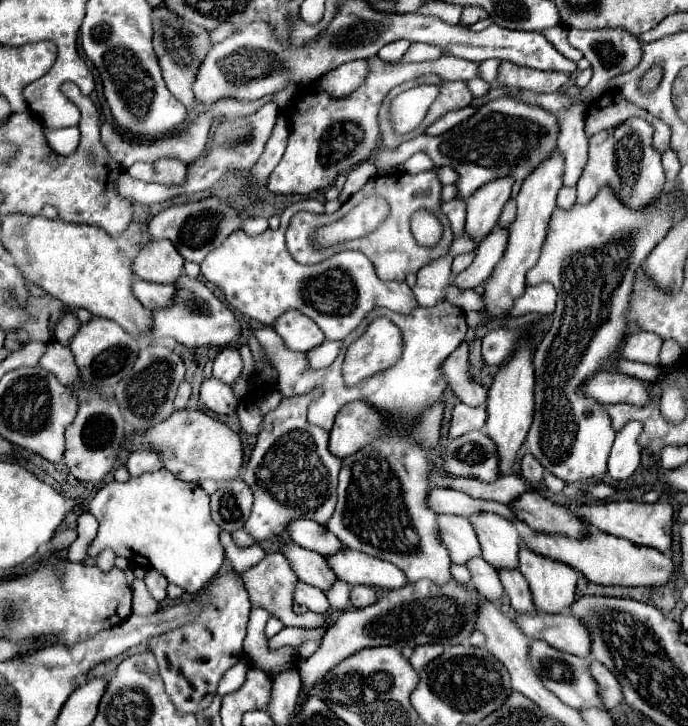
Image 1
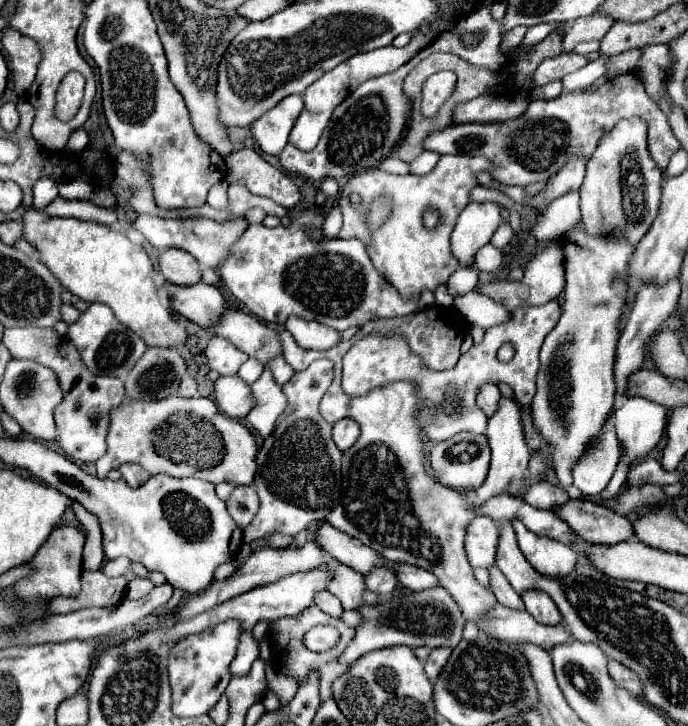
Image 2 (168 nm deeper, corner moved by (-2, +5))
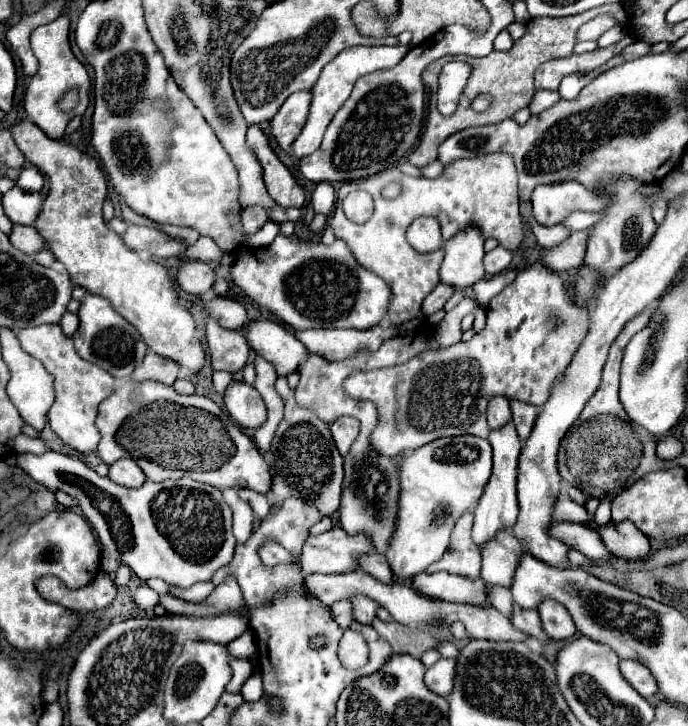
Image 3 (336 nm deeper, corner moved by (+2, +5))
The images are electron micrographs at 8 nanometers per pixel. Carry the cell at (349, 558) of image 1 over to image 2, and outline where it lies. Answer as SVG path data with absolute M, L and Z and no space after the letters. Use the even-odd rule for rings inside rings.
M399 564L399 582L413 592L423 592L423 590L439 586L437 578L431 572L411 564Z

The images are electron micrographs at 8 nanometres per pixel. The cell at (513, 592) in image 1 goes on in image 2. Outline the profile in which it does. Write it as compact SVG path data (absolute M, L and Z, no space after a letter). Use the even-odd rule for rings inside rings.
M525 592L523 596L525 608L527 612L539 622L539 624L563 624L563 616L559 612L559 608L555 606L555 602L551 600L551 596L543 594L543 592Z

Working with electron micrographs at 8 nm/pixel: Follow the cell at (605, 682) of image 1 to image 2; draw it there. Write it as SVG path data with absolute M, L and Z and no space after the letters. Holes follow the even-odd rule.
M611 660L611 662L609 662L609 672L611 672L611 678L613 678L619 686L627 688L627 690L629 690L631 694L635 694L635 696L641 696L643 684L641 684L639 676L637 676L633 670L629 670L627 666L623 666L623 664L617 662L617 660Z

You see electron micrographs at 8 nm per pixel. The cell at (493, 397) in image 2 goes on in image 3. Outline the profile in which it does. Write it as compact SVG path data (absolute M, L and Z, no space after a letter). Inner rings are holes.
M495 396L489 400L487 406L487 422L491 428L501 428L511 420L511 410L509 410L509 400L505 396Z

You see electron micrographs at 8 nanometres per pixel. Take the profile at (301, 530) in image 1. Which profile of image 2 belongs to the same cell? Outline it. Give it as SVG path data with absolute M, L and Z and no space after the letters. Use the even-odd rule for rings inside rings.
M323 524L317 532L317 542L341 564L361 572L361 574L369 574L381 560L381 556L365 546L361 540L355 540L353 536L347 536L345 532L339 532L335 526L331 524Z

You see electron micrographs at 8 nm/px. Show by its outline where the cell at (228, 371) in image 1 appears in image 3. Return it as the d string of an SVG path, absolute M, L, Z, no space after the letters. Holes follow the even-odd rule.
M215 320L207 322L207 348L215 372L239 372L249 358L247 340L239 330L225 330Z

